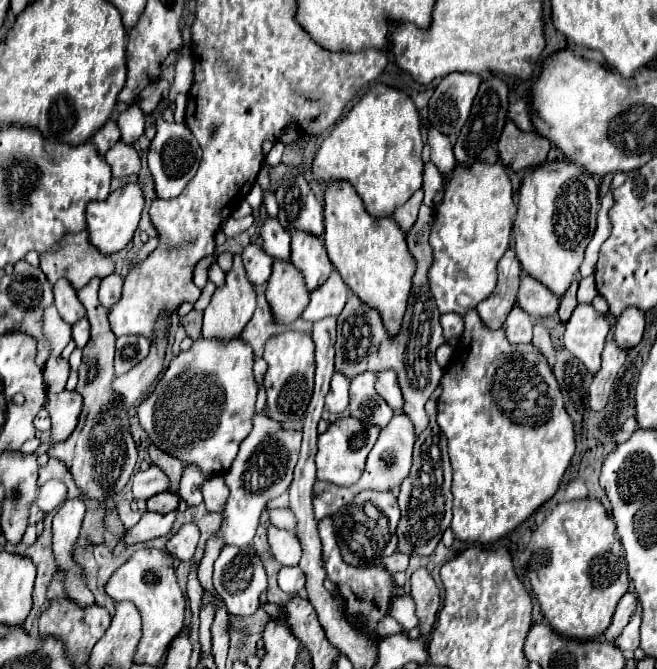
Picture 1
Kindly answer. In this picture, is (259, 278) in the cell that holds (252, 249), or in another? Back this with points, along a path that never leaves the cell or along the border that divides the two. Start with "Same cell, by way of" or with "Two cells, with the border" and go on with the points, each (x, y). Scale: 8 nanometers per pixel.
Same cell, by way of (261, 263)

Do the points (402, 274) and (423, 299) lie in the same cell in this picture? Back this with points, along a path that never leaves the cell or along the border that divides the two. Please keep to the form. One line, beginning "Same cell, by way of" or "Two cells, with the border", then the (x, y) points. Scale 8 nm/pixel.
Two cells, with the border (400, 331), (412, 290), (413, 276), (416, 272), (415, 259), (408, 249), (406, 235)

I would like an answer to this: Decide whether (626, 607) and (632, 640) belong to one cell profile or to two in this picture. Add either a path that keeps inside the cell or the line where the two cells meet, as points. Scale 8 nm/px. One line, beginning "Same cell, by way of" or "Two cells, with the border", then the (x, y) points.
Two cells, with the border (614, 642), (630, 622), (634, 611), (637, 609), (637, 604), (639, 604)

